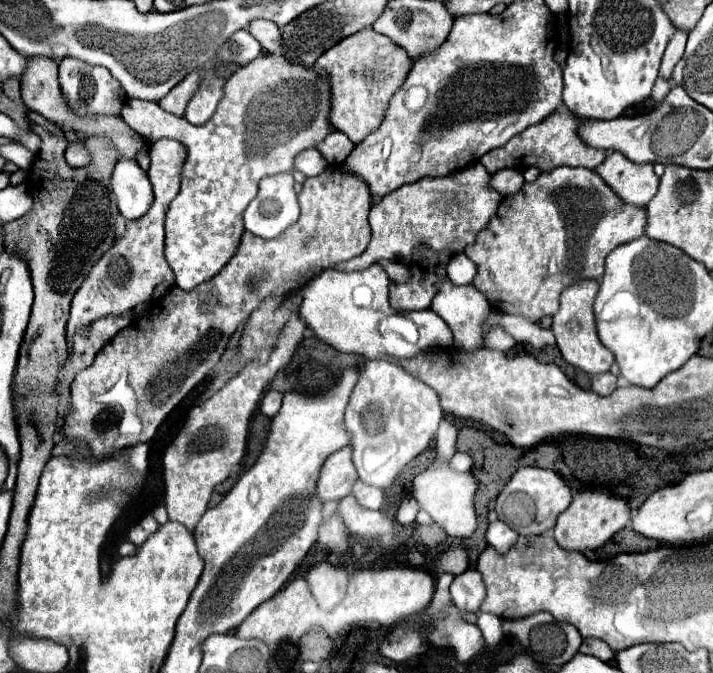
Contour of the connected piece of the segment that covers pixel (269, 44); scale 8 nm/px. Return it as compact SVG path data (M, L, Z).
M253 20L249 24L249 32L251 36L255 36L255 40L259 40L265 52L277 54L281 50L281 32L277 24L267 22L267 20Z

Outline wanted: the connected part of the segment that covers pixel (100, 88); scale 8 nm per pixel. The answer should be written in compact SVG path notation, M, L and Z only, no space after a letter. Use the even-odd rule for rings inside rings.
M77 58L61 60L59 84L63 88L63 96L67 104L71 104L71 110L79 112L79 116L119 116L123 108L123 100L127 100L121 84L109 74L107 68L91 66Z

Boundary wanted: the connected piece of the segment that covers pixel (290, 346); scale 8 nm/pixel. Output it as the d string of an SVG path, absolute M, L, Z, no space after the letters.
M295 314L281 330L277 346L265 364L245 366L239 372L239 376L231 378L217 394L213 394L209 400L205 400L201 406L195 406L189 412L185 426L169 444L163 456L165 508L169 520L177 520L189 530L197 526L199 518L207 510L213 488L221 484L243 458L249 420L257 410L259 400L263 398L263 392L267 390L271 378L277 374L279 368L283 368L291 360L295 348L303 338L303 330L305 330L305 322Z

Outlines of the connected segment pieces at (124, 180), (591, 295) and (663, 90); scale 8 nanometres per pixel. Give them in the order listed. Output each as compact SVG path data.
M135 160L117 162L111 186L125 220L139 220L153 204L153 188L149 176Z
M579 280L577 284L571 284L569 288L565 288L561 294L561 308L553 316L553 326L551 326L565 362L587 372L589 376L611 370L611 366L615 362L613 354L597 338L595 318L593 318L593 300L595 300L597 292L599 292L597 280Z
M657 78L655 86L653 86L653 94L651 94L651 98L653 98L655 102L661 102L669 90L671 90L671 86L667 84L667 80L663 80L663 78Z

